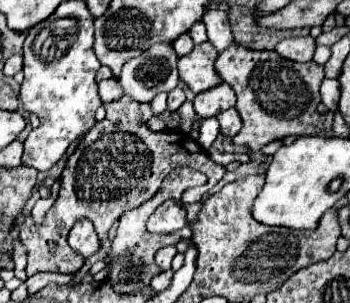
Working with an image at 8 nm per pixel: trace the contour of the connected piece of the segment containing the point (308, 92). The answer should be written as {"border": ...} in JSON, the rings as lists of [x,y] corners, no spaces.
{"border":[[[232,43],[230,49],[218,55],[216,73],[236,93],[236,111],[242,119],[242,131],[232,139],[234,145],[260,151],[264,145],[290,135],[332,137],[334,113],[320,115],[316,111],[320,103],[318,89],[324,79],[324,67],[316,65],[314,61],[294,63],[280,57],[276,51],[248,51]]]}

